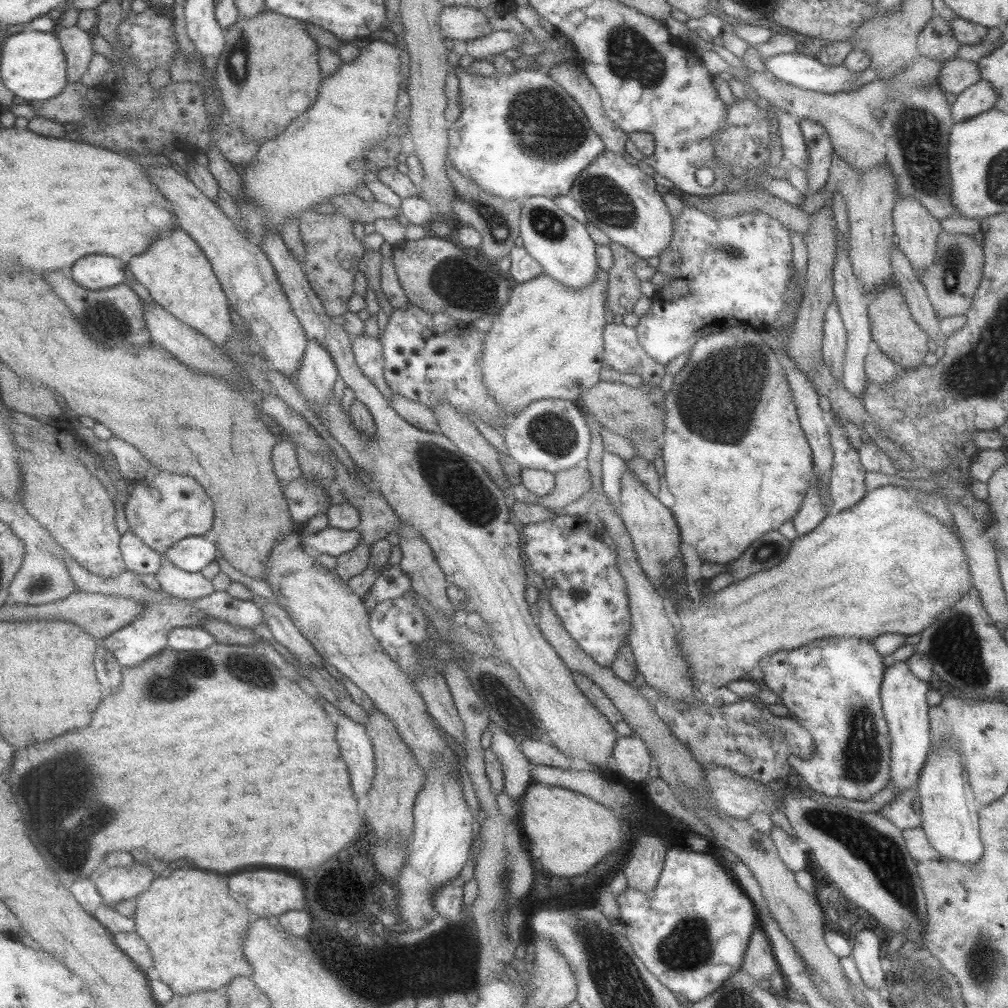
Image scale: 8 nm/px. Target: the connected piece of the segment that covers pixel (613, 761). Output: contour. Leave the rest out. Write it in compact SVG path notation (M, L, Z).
M637 735L617 737L609 758L610 768L628 781L643 782L652 764L649 753Z

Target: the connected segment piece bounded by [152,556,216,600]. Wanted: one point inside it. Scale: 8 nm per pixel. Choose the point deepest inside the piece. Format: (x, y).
(186, 585)

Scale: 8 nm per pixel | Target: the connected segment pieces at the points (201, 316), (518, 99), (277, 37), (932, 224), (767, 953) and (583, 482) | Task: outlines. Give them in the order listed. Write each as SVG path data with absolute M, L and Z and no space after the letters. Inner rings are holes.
M179 227L161 235L147 252L128 257L127 265L134 278L148 289L153 300L165 310L218 346L229 344L231 334L235 332L231 302L209 257L186 230Z
M451 67L459 78L462 113L450 127L448 160L479 188L499 198L521 200L526 197L553 198L567 195L579 174L604 148L600 136L589 126L576 102L551 80L548 73L516 69L511 74L482 76Z
M266 9L255 18L240 18L226 30L225 50L216 61L217 87L229 108L228 120L255 142L277 138L295 120L307 113L320 97L319 87L326 74L320 65L320 45L306 29L306 23L296 18Z
M904 198L893 205L892 224L896 234L896 248L906 256L915 276L919 279L922 270L931 266L934 261L937 237L942 231L939 221L936 217L931 216L927 209L919 204L919 201L914 198Z
M760 922L755 924L755 930L751 934L751 940L747 945L741 968L750 974L757 982L777 973L772 946L767 940L767 935L760 927Z
M584 463L573 469L565 469L556 472L554 475L554 487L547 496L537 497L537 504L554 512L583 497L590 489L591 478Z

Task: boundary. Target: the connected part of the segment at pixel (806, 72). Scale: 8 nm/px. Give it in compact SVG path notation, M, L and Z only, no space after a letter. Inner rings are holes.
M803 53L774 54L767 57L761 65L779 80L820 93L849 92L860 87L857 86L857 83L854 84L857 72L847 70L842 64L834 66L822 65L815 57L808 57Z

